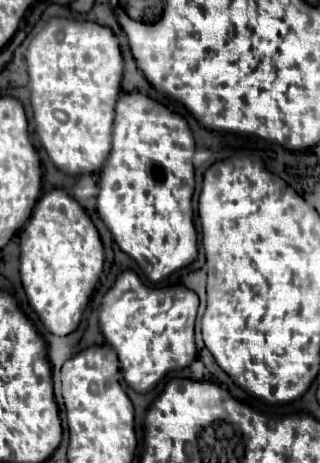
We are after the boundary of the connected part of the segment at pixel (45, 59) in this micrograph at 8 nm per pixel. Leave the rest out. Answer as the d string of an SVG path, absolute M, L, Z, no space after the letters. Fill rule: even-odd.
M51 18L41 32L31 40L27 54L27 72L29 72L29 88L31 88L31 108L35 118L35 132L39 142L47 150L53 164L65 174L83 174L83 172L99 172L109 150L111 150L111 132L113 132L113 116L115 102L121 90L121 74L123 74L123 58L119 50L119 42L113 36L111 28L95 24L95 22L79 22L71 18ZM61 110L67 114L67 122L59 122L53 112Z

